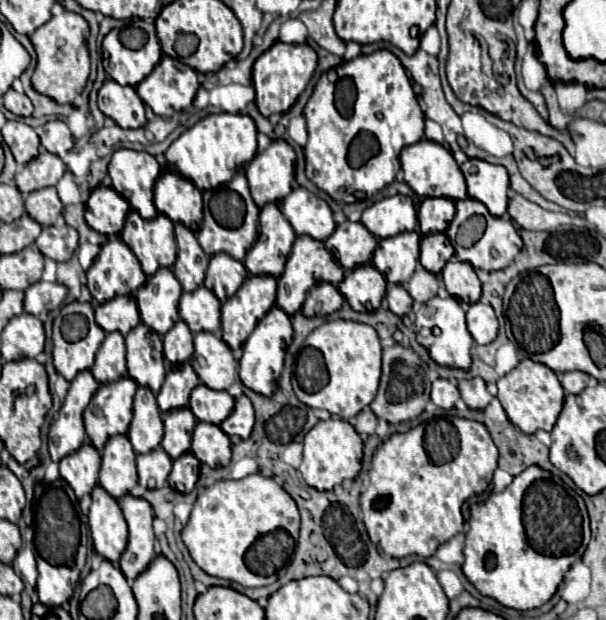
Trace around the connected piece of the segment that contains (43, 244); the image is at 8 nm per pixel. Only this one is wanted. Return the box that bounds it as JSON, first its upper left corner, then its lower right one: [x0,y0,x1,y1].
[36,225,78,263]

